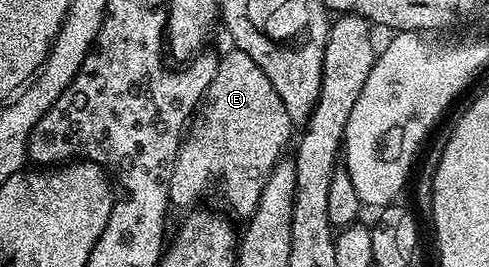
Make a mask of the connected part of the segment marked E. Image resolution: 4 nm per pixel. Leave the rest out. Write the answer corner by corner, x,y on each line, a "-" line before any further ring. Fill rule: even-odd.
234,48
228,50
227,55
224,53
220,57
217,76
213,76
179,144
169,196
172,207
191,208
198,203
195,202
198,198
205,197
219,185
219,194
227,201
226,209
236,219
247,220
257,208
273,168
284,157
286,150
283,149
291,138
293,127
285,104
281,104
281,96
277,96
273,84
269,84
269,76
253,64
253,56

